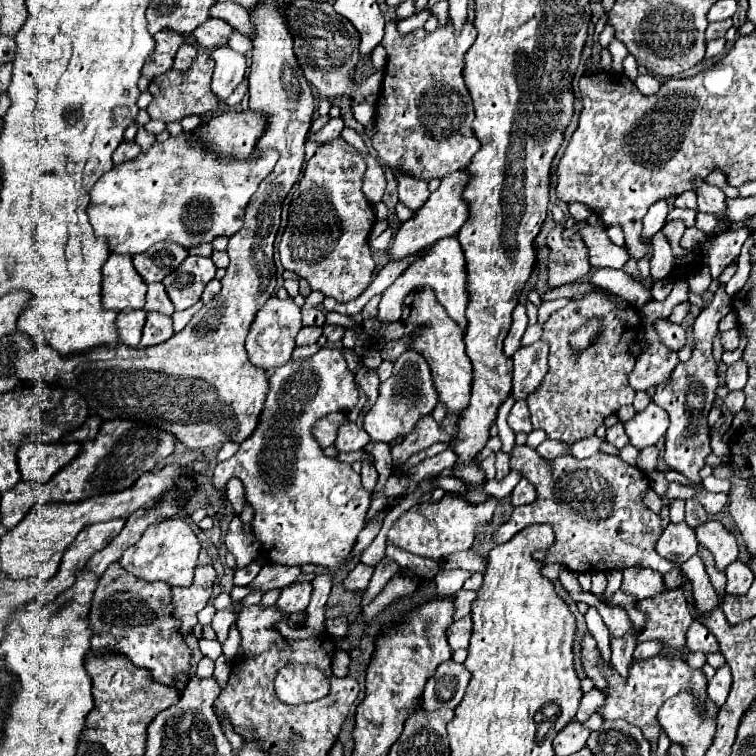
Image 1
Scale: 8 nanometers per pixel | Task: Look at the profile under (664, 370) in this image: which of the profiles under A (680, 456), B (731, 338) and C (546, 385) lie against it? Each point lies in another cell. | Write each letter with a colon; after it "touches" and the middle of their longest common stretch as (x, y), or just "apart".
A: touches (670, 376)
B: apart
C: touches (628, 376)

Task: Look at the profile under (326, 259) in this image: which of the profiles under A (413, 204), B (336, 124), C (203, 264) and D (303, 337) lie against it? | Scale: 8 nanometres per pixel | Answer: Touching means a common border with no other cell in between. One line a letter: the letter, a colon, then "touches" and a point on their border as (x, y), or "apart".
A: apart
B: touches (332, 139)
C: apart
D: apart

